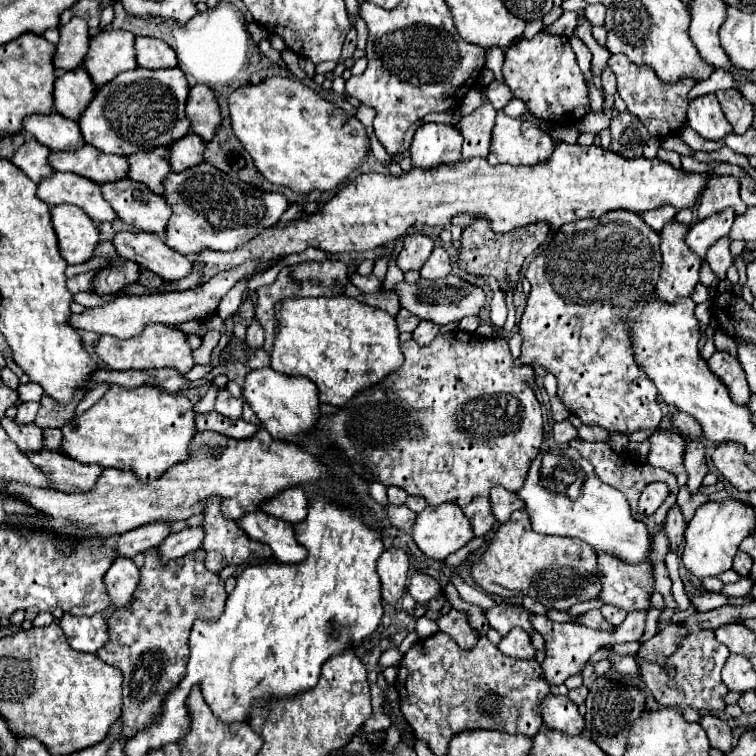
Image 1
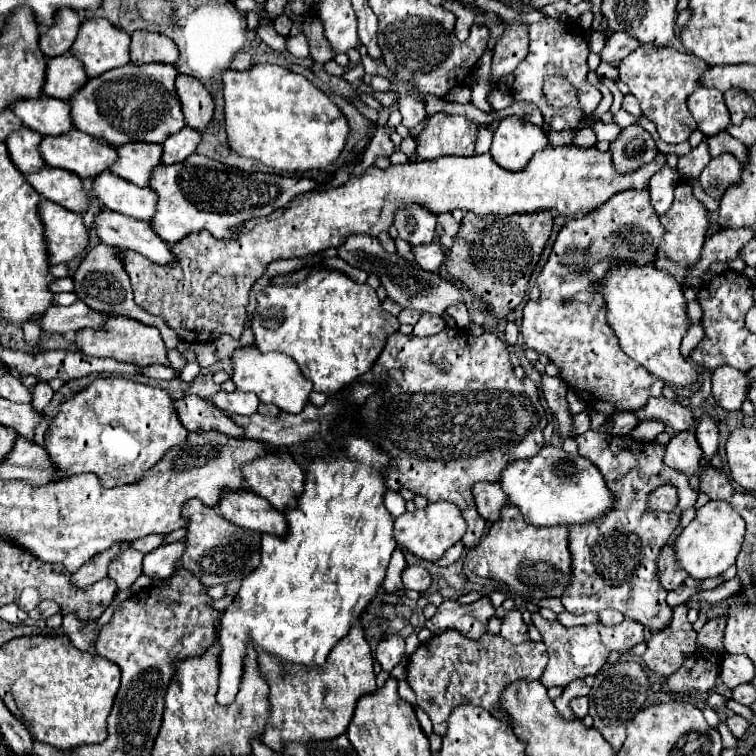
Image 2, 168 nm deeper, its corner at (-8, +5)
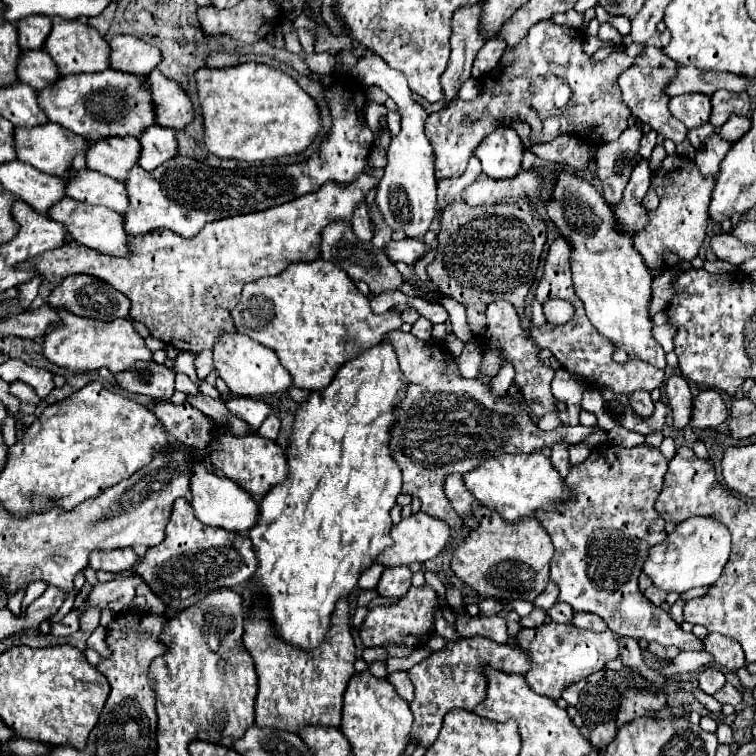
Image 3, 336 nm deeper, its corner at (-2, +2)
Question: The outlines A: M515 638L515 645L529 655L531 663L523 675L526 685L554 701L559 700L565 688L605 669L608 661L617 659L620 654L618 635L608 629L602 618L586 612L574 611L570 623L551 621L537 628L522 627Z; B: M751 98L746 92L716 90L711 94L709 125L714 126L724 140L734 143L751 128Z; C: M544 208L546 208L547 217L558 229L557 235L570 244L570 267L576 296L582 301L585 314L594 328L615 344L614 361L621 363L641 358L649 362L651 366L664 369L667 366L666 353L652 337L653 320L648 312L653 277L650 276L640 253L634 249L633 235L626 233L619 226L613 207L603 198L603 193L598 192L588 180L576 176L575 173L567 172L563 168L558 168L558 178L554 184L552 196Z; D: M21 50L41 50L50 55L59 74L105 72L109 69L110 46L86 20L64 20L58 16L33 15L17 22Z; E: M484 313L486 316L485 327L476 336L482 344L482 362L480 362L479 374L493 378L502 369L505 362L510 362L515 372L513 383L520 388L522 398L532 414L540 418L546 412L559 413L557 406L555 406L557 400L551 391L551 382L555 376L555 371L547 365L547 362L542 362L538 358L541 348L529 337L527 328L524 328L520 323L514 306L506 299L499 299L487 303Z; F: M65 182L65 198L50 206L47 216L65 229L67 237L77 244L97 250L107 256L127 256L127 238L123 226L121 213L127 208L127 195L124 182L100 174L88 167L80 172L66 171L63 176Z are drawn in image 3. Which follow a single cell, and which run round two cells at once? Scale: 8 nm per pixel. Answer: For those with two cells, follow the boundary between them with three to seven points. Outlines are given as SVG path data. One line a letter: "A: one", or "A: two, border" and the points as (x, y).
A: two, border (569, 623), (595, 631), (607, 629)
B: two, border (749, 116), (732, 113), (718, 131)
C: one
D: two, border (51, 17), (51, 26), (42, 43), (43, 48)
E: one
F: two, border (65, 197), (77, 199), (85, 203), (105, 205), (120, 213)

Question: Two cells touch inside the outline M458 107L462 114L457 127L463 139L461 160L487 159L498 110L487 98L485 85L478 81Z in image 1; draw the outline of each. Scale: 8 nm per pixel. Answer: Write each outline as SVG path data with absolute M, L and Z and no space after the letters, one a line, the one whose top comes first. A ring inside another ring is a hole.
M478 81L475 87L482 90L484 102L472 114L462 116L457 127L463 139L463 143L461 144L462 161L477 158L487 159L491 134L497 117L498 110L492 106L490 99L487 98L485 85L481 81Z
M475 86L468 90L466 96L462 98L460 106L458 106L458 109L460 109L462 116L472 114L476 108L480 108L484 102L484 96L482 96L481 92L482 90L480 90L480 88L476 88Z

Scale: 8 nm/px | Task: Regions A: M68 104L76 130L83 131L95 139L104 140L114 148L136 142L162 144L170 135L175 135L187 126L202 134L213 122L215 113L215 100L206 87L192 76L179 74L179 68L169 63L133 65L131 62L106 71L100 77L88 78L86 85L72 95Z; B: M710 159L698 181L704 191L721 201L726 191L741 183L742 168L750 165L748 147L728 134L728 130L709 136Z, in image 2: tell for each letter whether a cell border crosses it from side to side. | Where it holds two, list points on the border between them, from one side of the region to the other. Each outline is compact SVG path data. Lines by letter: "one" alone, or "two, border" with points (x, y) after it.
A: two, border (179, 74), (175, 79), (175, 89), (179, 96), (187, 125)
B: two, border (712, 157), (719, 157), (724, 153), (728, 153), (743, 167)

